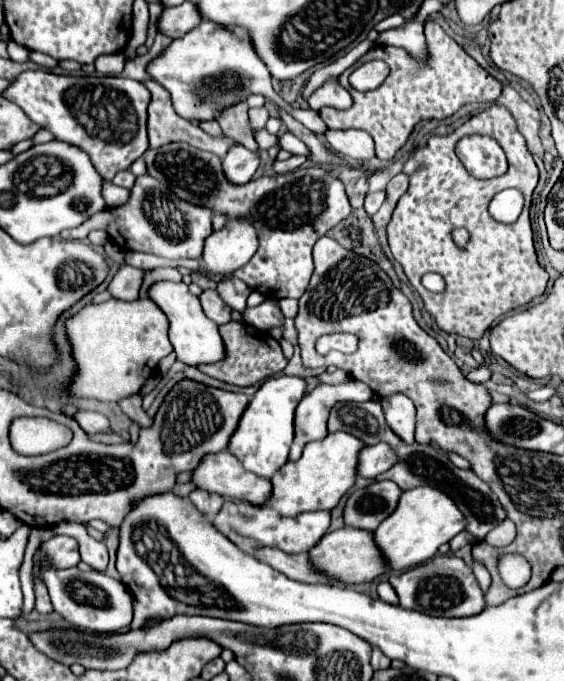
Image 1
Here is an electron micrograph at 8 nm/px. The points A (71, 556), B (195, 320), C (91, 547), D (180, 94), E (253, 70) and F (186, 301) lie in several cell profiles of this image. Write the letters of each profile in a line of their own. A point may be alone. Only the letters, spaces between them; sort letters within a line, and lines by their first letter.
A
B F
C
D E

